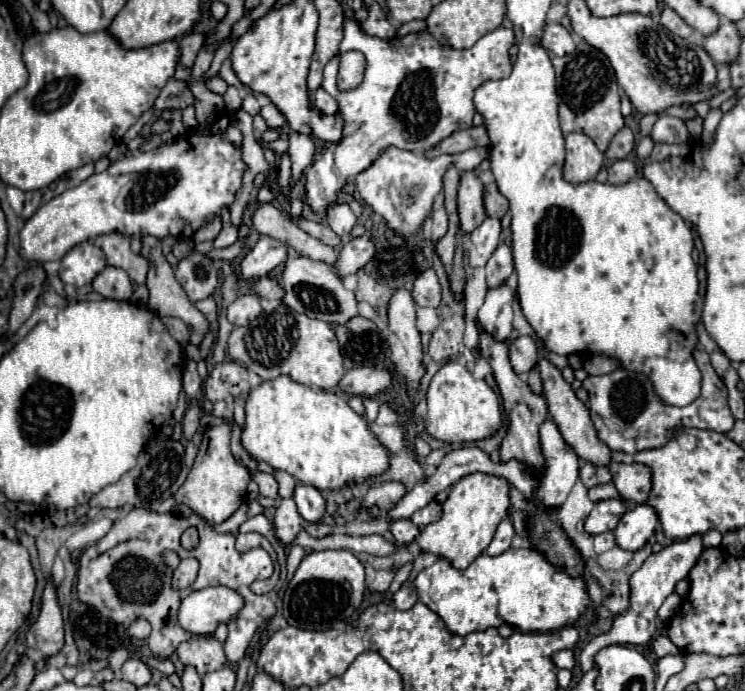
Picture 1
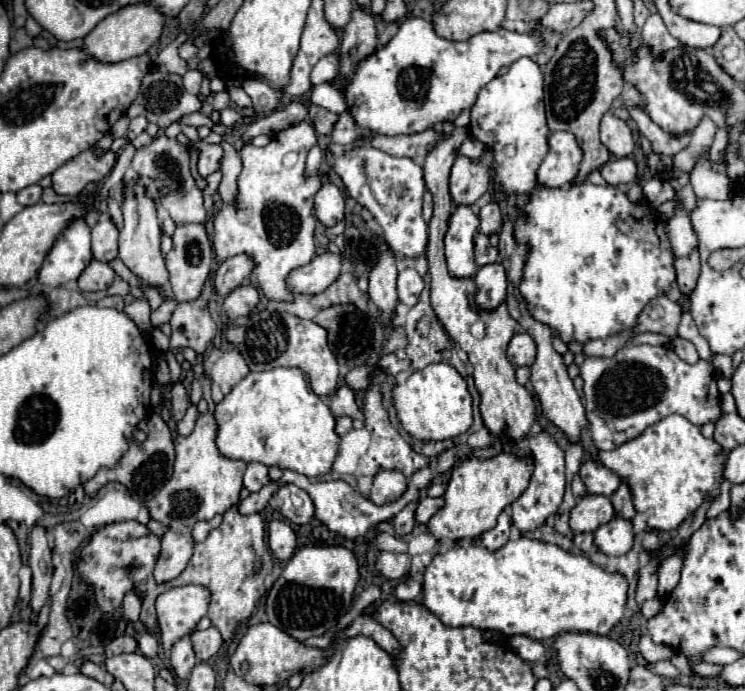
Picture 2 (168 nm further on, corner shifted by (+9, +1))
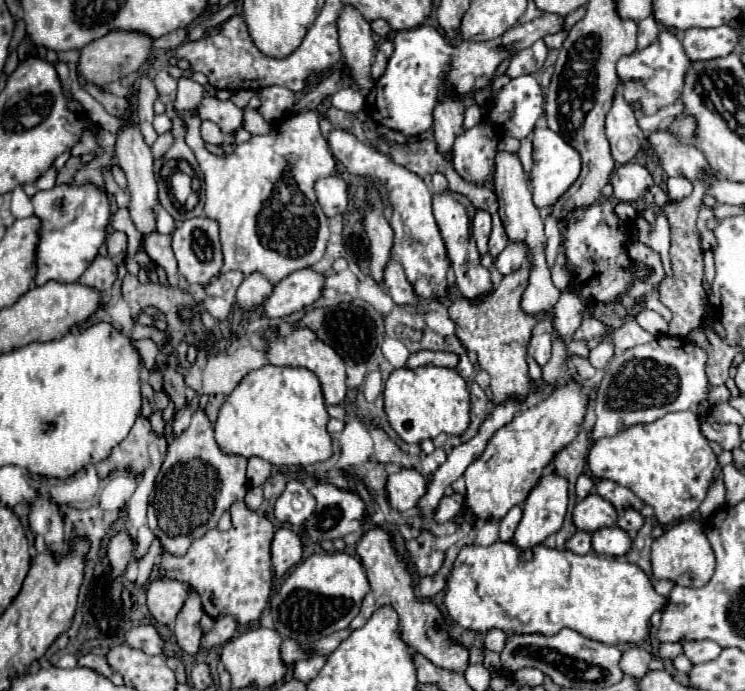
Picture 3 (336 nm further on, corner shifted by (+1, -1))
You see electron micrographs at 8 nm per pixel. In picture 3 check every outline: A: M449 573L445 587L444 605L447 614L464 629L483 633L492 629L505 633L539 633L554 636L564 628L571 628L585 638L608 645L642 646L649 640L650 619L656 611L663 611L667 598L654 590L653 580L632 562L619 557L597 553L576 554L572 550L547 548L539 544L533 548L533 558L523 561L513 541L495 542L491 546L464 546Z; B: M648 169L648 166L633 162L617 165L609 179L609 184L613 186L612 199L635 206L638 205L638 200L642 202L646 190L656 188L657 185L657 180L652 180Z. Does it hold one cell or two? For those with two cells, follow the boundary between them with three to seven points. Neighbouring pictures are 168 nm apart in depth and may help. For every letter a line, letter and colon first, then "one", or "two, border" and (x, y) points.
A: one
B: one

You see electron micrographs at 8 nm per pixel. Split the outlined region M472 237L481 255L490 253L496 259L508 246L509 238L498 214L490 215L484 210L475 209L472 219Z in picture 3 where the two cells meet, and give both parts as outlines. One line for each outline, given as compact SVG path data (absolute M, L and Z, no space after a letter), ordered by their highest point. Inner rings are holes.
M475 209L472 219L472 237L477 244L481 255L488 253L488 241L492 231L492 218L490 213Z
M498 214L491 215L492 231L488 241L488 253L493 259L496 259L500 253L508 246L509 238L501 224Z

